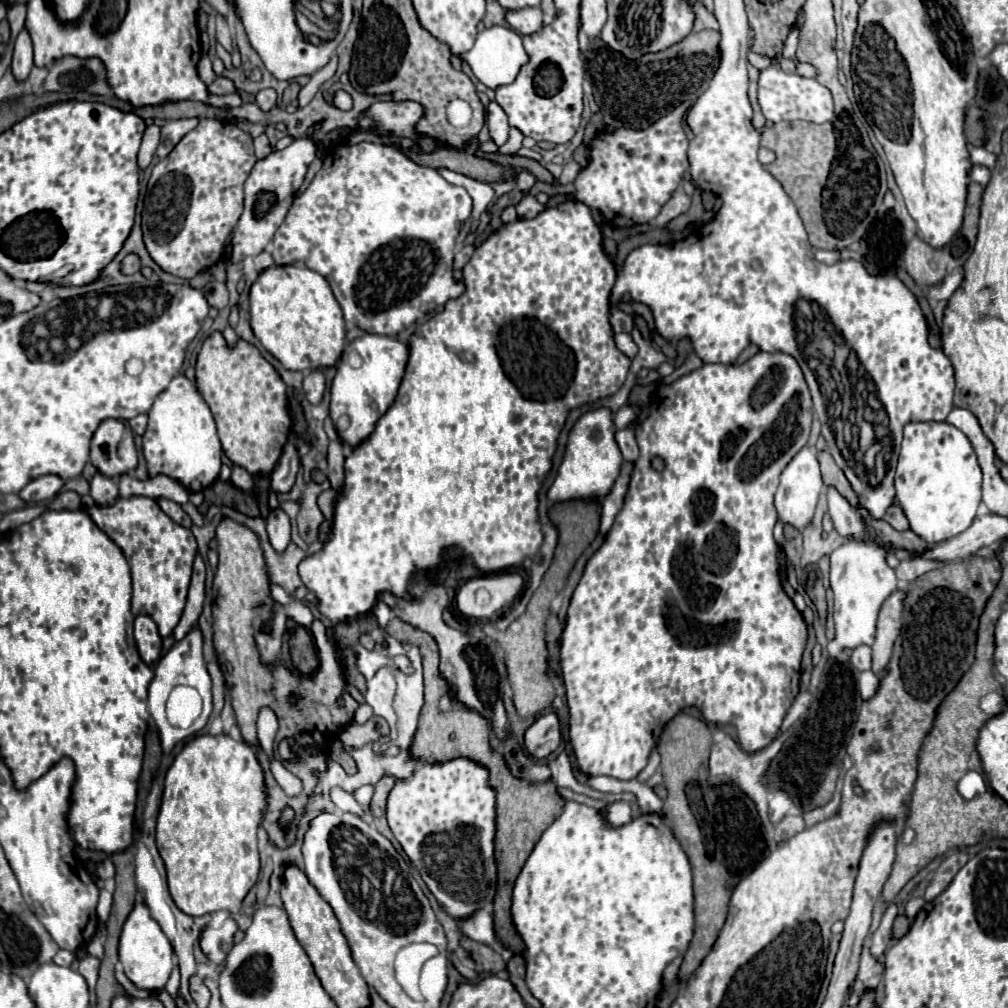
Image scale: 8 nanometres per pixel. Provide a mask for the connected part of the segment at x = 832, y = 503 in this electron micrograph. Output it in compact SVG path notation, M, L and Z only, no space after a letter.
M826 486L826 498L828 498L828 514L832 516L834 528L844 538L862 538L864 526L862 516L850 506L850 502L832 486Z

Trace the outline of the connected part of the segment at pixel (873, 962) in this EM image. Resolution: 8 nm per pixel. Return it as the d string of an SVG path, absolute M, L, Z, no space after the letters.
M866 940L864 946L862 946L862 956L860 956L858 980L862 980L864 986L868 986L868 988L874 990L874 988L878 986L878 982L882 980L882 974L884 974L884 966L882 966L876 958L872 958L872 954L870 954L870 944L868 944L868 940Z

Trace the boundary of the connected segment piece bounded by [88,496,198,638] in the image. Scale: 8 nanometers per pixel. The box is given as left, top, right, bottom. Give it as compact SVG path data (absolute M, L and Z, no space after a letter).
M146 496L118 498L114 506L88 508L92 520L114 540L126 556L132 570L132 614L148 614L162 638L170 636L178 624L192 576L192 562L196 556L196 540L192 532L172 522L156 500Z

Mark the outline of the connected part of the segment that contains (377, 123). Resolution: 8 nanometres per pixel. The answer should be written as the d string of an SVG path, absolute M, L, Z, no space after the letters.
M374 102L364 110L364 116L374 120L372 128L375 130L389 131L394 136L403 138L423 137L415 130L416 122L424 118L424 106L420 106L420 102Z

